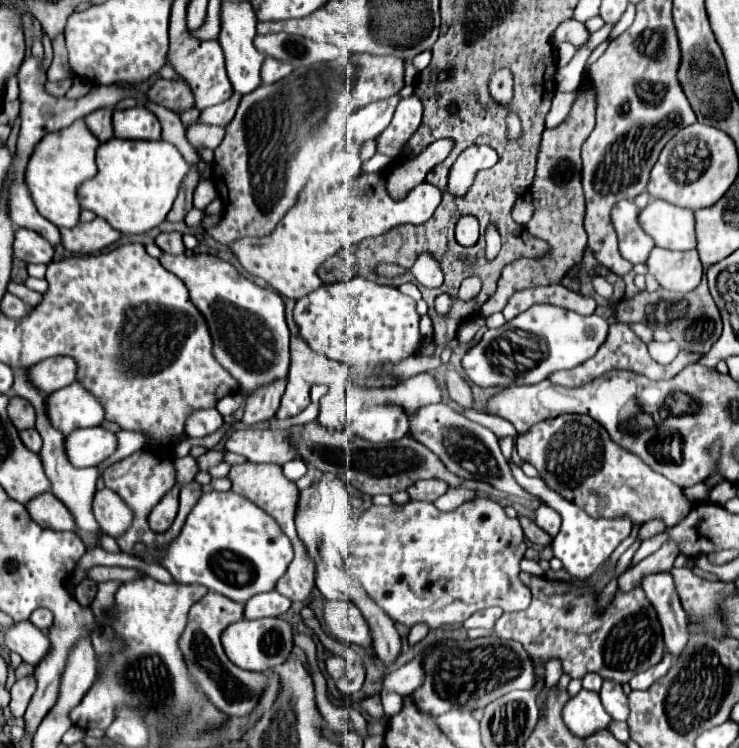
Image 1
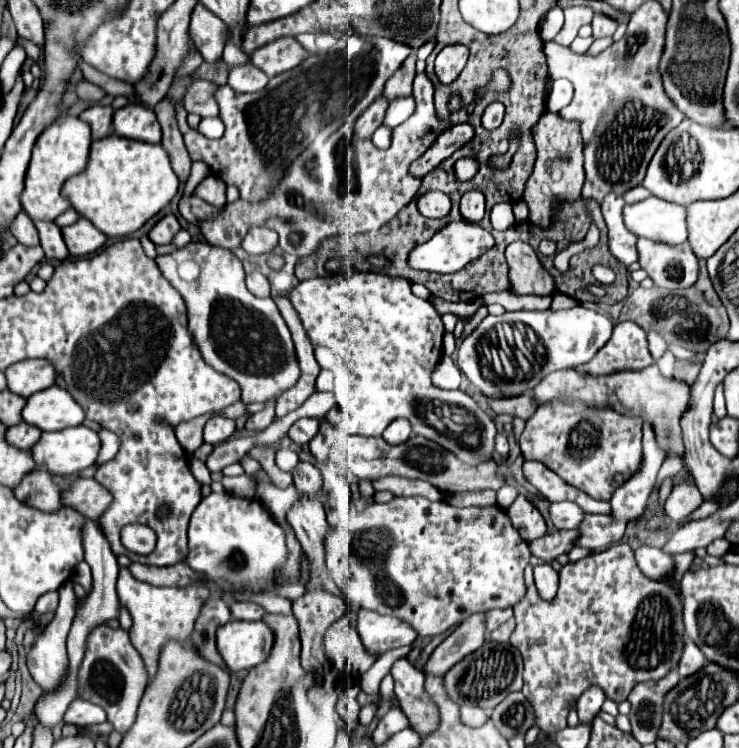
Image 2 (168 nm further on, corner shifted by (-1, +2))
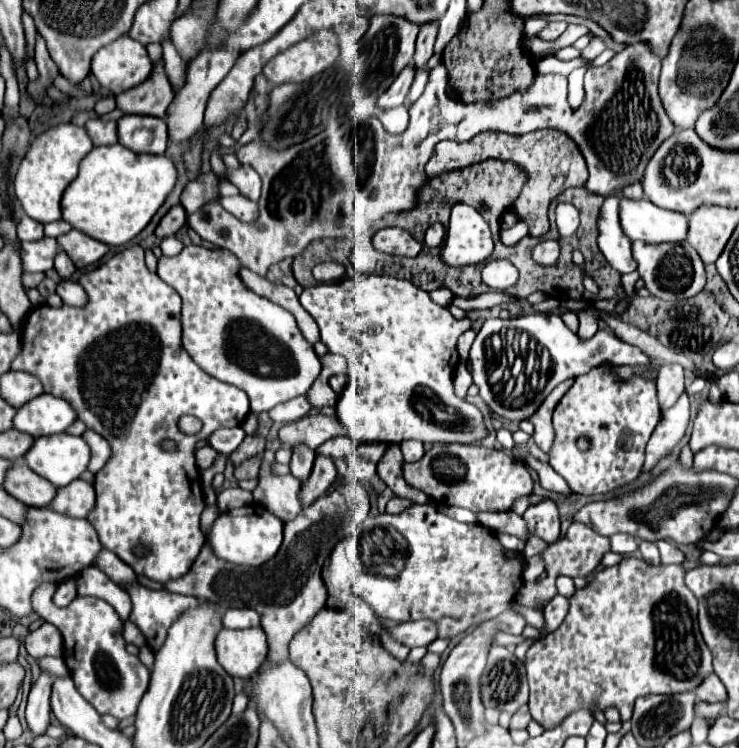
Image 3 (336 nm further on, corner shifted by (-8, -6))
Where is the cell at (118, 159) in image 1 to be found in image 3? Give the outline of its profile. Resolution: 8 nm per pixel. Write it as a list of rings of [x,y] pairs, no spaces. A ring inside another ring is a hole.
[[[119,143],[109,145],[109,147],[93,147],[91,153],[81,163],[79,177],[63,193],[63,199],[61,199],[63,219],[71,223],[73,229],[79,229],[107,245],[119,247],[119,245],[129,243],[147,227],[151,217],[159,211],[159,207],[171,195],[175,183],[177,183],[177,169],[173,161],[165,155],[149,155],[149,153],[137,155]]]

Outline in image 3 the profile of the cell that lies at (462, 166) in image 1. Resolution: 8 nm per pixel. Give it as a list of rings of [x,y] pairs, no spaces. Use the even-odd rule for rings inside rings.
[[[647,43],[627,45],[607,65],[591,67],[585,73],[587,99],[577,111],[571,111],[567,105],[567,79],[561,75],[537,75],[537,81],[533,83],[533,89],[529,89],[529,93],[523,93],[523,95],[515,93],[513,97],[507,97],[507,101],[497,101],[497,105],[461,105],[459,101],[447,95],[447,85],[441,83],[441,81],[447,81],[447,73],[445,73],[445,67],[439,63],[435,69],[429,71],[429,81],[427,81],[425,91],[417,99],[417,103],[411,107],[411,121],[405,133],[392,138],[390,134],[383,131],[383,125],[379,126],[379,119],[369,119],[369,123],[365,125],[359,125],[359,123],[341,125],[333,133],[335,135],[333,139],[323,139],[321,135],[321,141],[319,141],[319,137],[313,137],[309,141],[303,141],[301,145],[295,145],[293,149],[285,149],[285,153],[273,153],[271,149],[265,149],[261,141],[247,143],[239,147],[237,159],[239,163],[251,165],[263,179],[263,195],[259,199],[259,217],[251,223],[237,221],[235,215],[221,209],[219,201],[213,201],[201,207],[197,213],[189,215],[187,223],[201,239],[217,247],[229,249],[231,253],[239,257],[243,267],[259,275],[265,275],[271,263],[303,253],[313,239],[355,237],[355,233],[357,235],[369,233],[375,227],[375,221],[379,221],[383,215],[413,209],[417,205],[417,193],[427,183],[424,168],[435,151],[435,145],[445,139],[469,141],[477,133],[485,133],[485,131],[495,131],[495,133],[503,131],[511,135],[523,135],[523,133],[531,133],[539,129],[565,131],[579,145],[587,161],[587,167],[589,167],[589,181],[585,185],[587,191],[601,195],[601,197],[609,197],[611,193],[621,191],[625,185],[641,181],[645,175],[645,167],[649,159],[653,157],[653,153],[675,131],[675,125],[667,117],[661,105],[661,99],[659,99],[659,93],[657,93],[659,69],[661,69],[661,57],[657,57]]]

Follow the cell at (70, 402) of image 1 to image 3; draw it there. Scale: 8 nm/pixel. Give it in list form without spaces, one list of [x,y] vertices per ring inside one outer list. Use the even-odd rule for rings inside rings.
[[[49,393],[35,397],[33,401],[29,401],[29,405],[23,405],[13,419],[19,431],[29,433],[35,439],[53,433],[63,433],[75,421],[77,421],[75,409],[67,401],[51,397]]]

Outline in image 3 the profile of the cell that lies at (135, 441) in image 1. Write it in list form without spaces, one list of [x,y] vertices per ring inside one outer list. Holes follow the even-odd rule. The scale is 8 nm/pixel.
[[[85,431],[83,437],[87,439],[87,445],[91,447],[91,465],[89,465],[89,471],[97,473],[109,461],[109,457],[111,457],[111,445],[107,443],[105,437],[101,437],[95,431]]]

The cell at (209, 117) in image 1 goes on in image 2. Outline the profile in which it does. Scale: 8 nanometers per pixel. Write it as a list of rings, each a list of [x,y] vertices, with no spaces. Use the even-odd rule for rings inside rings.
[[[238,65],[238,69],[230,71],[230,79],[228,79],[228,85],[236,93],[254,93],[264,89],[266,83],[268,83],[266,73],[262,73],[254,65]]]

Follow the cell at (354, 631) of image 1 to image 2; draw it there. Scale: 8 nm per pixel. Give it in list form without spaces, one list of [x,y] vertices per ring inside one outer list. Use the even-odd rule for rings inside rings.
[[[366,609],[358,611],[356,629],[364,647],[372,653],[384,653],[394,647],[410,645],[418,637],[418,633],[404,621],[398,621],[398,617],[386,617]]]

